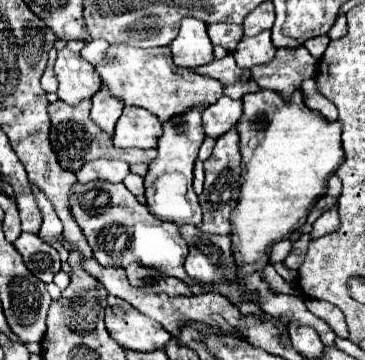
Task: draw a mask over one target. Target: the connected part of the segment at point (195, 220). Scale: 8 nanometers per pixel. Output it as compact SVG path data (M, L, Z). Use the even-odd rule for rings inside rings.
M189 110L179 118L171 118L171 122L163 124L163 136L159 140L159 154L149 164L149 172L145 174L145 198L149 210L165 222L173 224L193 224L201 226L201 206L197 202L197 194L193 192L193 162L197 160L199 146L203 144L203 128L201 128L201 112Z

